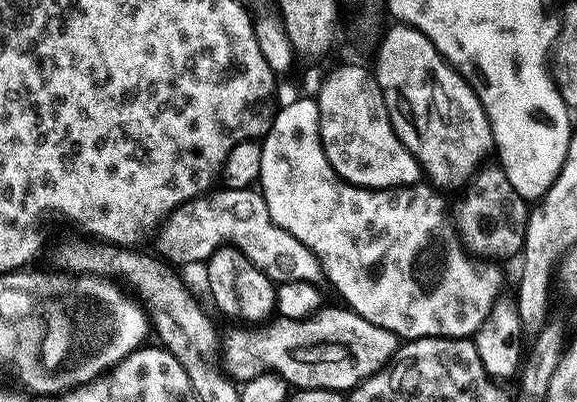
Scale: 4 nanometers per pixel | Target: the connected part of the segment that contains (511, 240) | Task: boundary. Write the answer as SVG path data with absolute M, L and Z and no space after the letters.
M498 164L480 168L467 182L461 196L463 198L455 205L455 213L453 209L453 224L460 244L472 258L499 259L495 257L522 254L529 205L521 195L517 195L517 191L513 191L513 183L509 183L505 171Z

